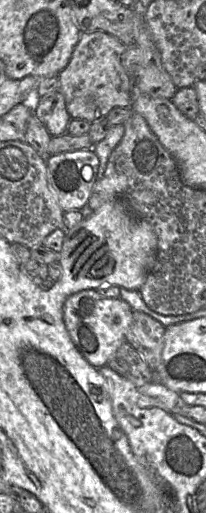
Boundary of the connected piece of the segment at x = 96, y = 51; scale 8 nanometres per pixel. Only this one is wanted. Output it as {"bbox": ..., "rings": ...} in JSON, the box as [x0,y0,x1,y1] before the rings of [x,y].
{"bbox":[59,32,134,123],"rings":[[[107,32],[81,33],[68,65],[59,73],[59,90],[71,118],[92,123],[106,117],[115,107],[131,107],[134,81],[121,62],[125,49],[126,46],[118,38]]]}

